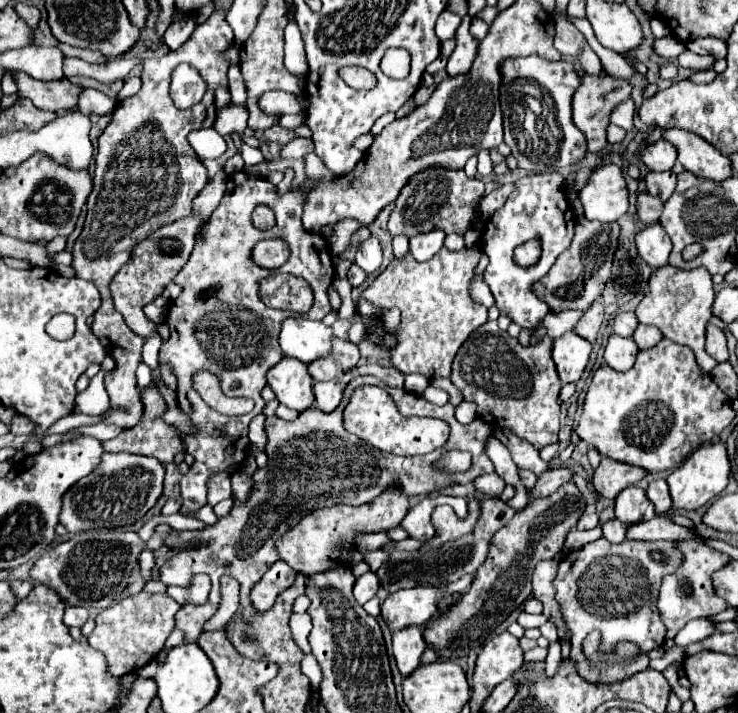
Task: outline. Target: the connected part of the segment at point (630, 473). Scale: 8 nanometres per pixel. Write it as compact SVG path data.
M602 458L600 466L594 470L592 484L600 496L616 498L626 486L632 486L646 476L648 476L648 472L638 466L624 464L624 462L612 460L612 458Z

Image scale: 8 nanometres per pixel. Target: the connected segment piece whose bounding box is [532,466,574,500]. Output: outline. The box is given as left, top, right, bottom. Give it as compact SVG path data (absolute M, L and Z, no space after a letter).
M560 466L560 468L554 468L554 470L550 470L550 472L544 472L544 474L538 478L536 486L532 488L532 500L556 492L562 484L570 482L572 476L574 476L572 468L562 468L562 466Z

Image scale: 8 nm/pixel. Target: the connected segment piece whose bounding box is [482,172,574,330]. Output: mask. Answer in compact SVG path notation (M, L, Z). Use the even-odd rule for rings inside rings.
M560 172L522 176L520 180L514 182L514 190L508 196L506 204L490 216L490 220L486 222L486 230L482 234L482 250L490 258L490 264L484 272L484 282L490 286L490 292L496 298L496 306L502 314L510 316L522 328L534 330L538 326L538 322L550 310L530 292L530 284L540 280L550 270L558 254L570 246L572 236L574 236L574 212L568 206L566 180ZM536 236L542 238L540 260L530 268L518 266L514 262L514 248Z

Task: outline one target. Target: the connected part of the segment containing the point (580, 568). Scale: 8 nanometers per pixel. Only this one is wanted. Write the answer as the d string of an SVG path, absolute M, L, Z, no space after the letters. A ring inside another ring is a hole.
M606 538L584 544L580 550L570 552L562 558L558 566L558 576L554 578L556 602L560 604L562 618L572 634L570 658L576 662L578 674L584 680L594 682L594 684L612 684L612 682L616 684L648 668L648 662L650 662L648 652L654 648L660 648L666 640L666 626L662 624L660 614L656 610L660 584L666 574L672 574L680 566L680 558L684 558L684 554L678 550L674 542L624 540L620 544L612 544ZM652 550L662 550L670 554L672 566L664 568L662 564L654 562L650 558ZM592 630L600 630L602 634L602 640L600 640L602 654L612 654L618 642L630 640L642 648L642 656L630 664L626 662L618 664L614 668L614 680L600 680L600 664L590 666L582 654L582 640Z

